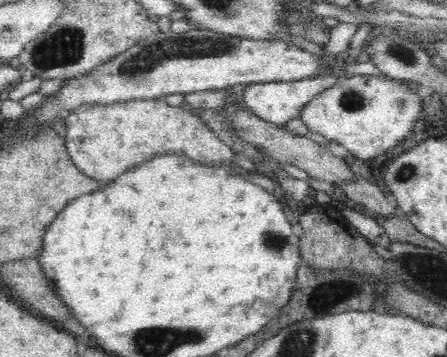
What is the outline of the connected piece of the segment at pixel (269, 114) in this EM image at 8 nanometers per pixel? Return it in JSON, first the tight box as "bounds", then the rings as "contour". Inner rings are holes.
{"bounds":[243,72,338,127],"contour":[[[330,72],[298,81],[246,84],[243,96],[245,104],[253,110],[256,117],[284,127],[290,119],[299,117],[308,101],[312,101],[315,95],[332,87],[338,80],[337,74]]]}

